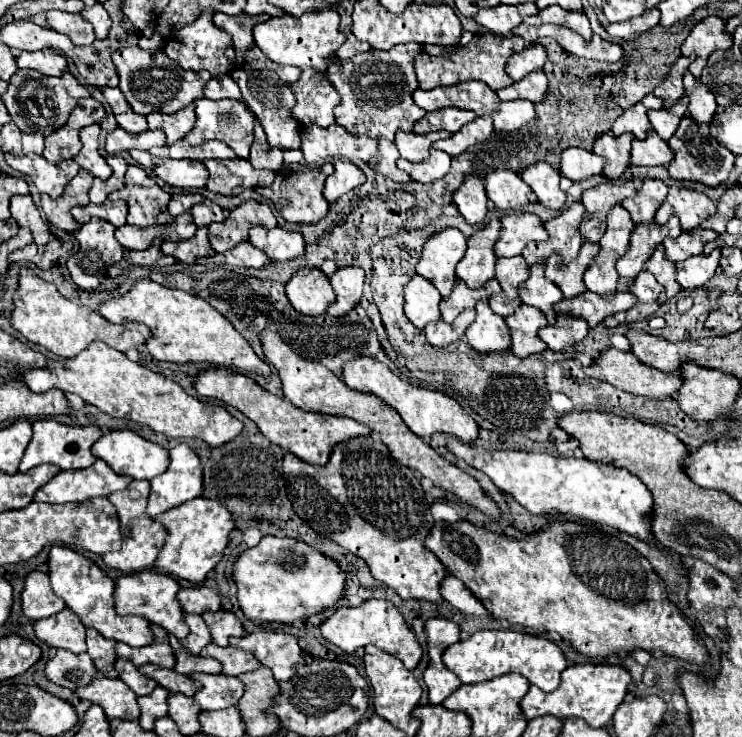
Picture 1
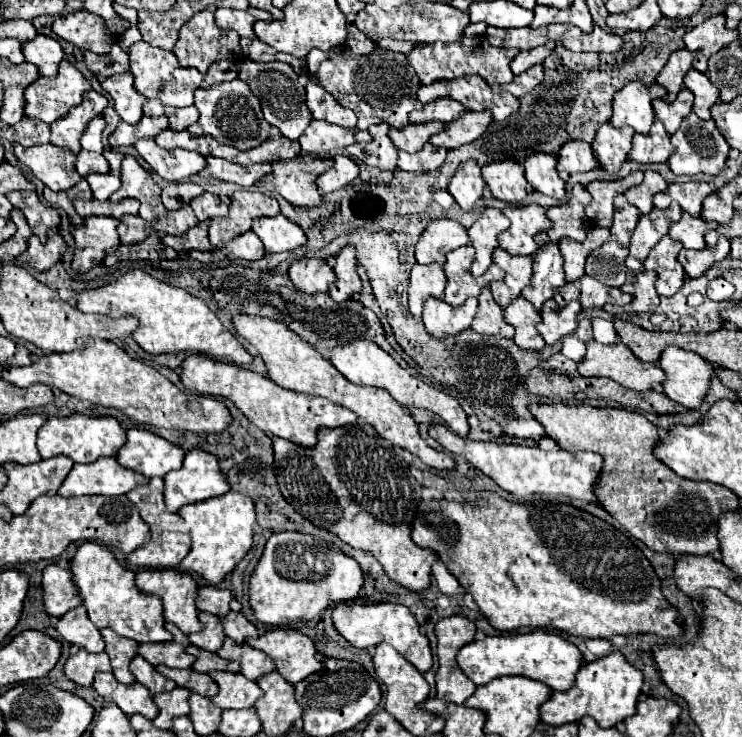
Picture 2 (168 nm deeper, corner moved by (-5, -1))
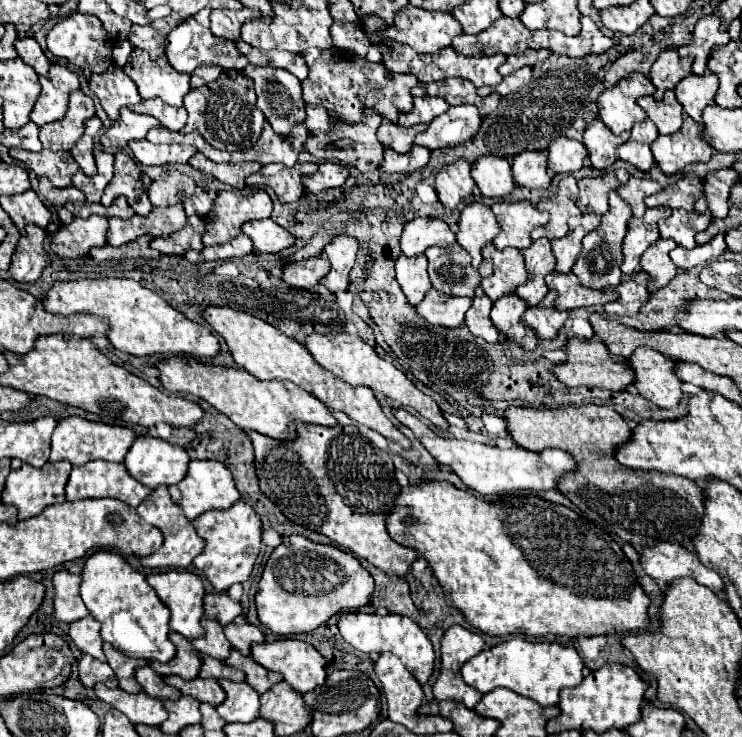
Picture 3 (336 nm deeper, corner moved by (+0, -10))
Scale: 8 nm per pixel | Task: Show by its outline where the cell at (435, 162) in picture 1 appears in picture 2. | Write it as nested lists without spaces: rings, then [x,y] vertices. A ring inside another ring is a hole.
[[[427,142],[421,152],[415,152],[415,154],[399,152],[397,168],[399,170],[407,170],[407,172],[437,170],[445,162],[445,156],[447,156],[445,148],[437,148],[437,146],[433,146],[433,144]]]

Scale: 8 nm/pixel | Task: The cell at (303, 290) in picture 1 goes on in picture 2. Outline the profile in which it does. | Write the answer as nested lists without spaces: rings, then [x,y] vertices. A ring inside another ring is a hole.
[[[299,258],[289,266],[289,278],[305,294],[327,292],[329,284],[335,282],[333,268],[319,258]]]

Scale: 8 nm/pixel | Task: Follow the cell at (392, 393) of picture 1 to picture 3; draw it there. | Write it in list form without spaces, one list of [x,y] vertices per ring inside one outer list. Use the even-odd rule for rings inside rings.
[[[312,333],[310,337],[306,337],[306,349],[312,353],[312,357],[324,369],[328,369],[332,375],[336,375],[338,379],[346,381],[348,385],[352,385],[352,387],[364,385],[364,387],[370,387],[374,391],[380,391],[388,399],[392,399],[396,405],[414,409],[418,415],[422,415],[430,423],[434,423],[438,429],[442,429],[442,431],[448,429],[448,421],[444,419],[442,409],[438,407],[438,403],[432,397],[424,395],[420,389],[416,389],[416,385],[402,371],[398,371],[392,363],[388,363],[382,357],[378,357],[376,351],[368,343],[364,343],[360,337],[348,335],[348,333],[340,333],[340,335]]]

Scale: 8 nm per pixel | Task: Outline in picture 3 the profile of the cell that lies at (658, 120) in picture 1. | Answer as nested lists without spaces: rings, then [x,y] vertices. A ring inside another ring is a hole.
[[[666,91],[660,103],[654,101],[654,97],[640,97],[638,105],[656,123],[660,135],[672,135],[676,129],[682,127],[684,107],[676,101],[674,91]]]

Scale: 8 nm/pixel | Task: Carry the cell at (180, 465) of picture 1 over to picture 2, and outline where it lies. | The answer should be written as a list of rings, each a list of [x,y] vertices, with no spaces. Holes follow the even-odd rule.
[[[189,450],[183,466],[165,476],[165,504],[169,512],[177,512],[185,504],[221,496],[229,490],[217,456],[205,450]]]

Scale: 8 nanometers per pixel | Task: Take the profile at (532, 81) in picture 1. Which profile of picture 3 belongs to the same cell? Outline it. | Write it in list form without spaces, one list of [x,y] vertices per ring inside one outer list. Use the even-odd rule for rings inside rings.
[[[522,67],[522,69],[518,69],[516,73],[504,77],[500,85],[494,85],[494,87],[480,87],[480,89],[478,89],[478,95],[480,95],[480,97],[486,97],[486,95],[490,95],[490,93],[508,95],[508,93],[518,91],[520,87],[528,85],[530,79],[532,79],[532,69],[530,69],[530,67]]]

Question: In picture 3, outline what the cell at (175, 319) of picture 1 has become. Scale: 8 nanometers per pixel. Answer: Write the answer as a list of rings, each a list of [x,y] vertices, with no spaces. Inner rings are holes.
[[[80,279],[80,281],[58,281],[46,291],[46,299],[42,301],[46,311],[58,313],[58,315],[74,315],[74,313],[90,313],[96,317],[106,317],[110,321],[108,339],[112,345],[122,351],[136,357],[148,357],[156,353],[170,353],[170,355],[190,355],[198,359],[212,359],[220,353],[220,343],[216,335],[208,333],[208,327],[202,327],[200,323],[190,321],[184,313],[168,305],[158,293],[152,289],[142,287],[134,279]]]

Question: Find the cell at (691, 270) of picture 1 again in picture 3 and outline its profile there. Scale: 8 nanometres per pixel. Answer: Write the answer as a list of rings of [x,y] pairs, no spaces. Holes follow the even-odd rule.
[[[718,233],[712,241],[708,241],[706,245],[694,247],[694,249],[684,249],[684,247],[676,247],[674,251],[670,251],[670,259],[674,261],[674,265],[682,271],[688,271],[692,267],[698,267],[702,263],[714,261],[718,259],[722,253],[726,251],[726,243],[724,243],[724,233]]]

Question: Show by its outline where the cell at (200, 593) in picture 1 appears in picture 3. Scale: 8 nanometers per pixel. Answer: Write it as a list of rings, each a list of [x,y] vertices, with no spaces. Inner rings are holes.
[[[212,593],[204,597],[204,617],[216,619],[218,623],[226,625],[234,621],[242,613],[242,605],[234,599],[230,599],[226,593]]]

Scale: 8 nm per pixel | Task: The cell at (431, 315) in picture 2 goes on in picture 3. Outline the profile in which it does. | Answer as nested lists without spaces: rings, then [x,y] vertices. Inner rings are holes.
[[[430,289],[426,299],[416,307],[416,313],[430,325],[456,329],[464,323],[464,315],[470,305],[472,299],[468,297],[448,297],[436,289]]]

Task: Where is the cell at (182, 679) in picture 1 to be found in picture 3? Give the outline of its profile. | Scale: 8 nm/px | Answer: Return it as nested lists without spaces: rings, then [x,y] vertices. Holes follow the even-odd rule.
[[[168,675],[164,677],[164,683],[176,687],[182,695],[190,695],[198,701],[206,701],[214,707],[218,707],[226,697],[224,697],[224,691],[222,687],[214,681],[214,679],[190,679],[190,681],[184,681],[182,677],[176,677],[176,675]]]

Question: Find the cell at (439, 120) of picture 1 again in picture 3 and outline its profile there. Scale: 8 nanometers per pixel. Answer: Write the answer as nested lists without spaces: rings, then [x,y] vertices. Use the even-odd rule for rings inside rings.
[[[416,97],[414,99],[414,109],[408,115],[400,115],[400,125],[410,127],[410,125],[418,125],[418,123],[430,123],[434,117],[438,117],[440,113],[444,113],[450,105],[444,103],[444,99],[440,97]]]

